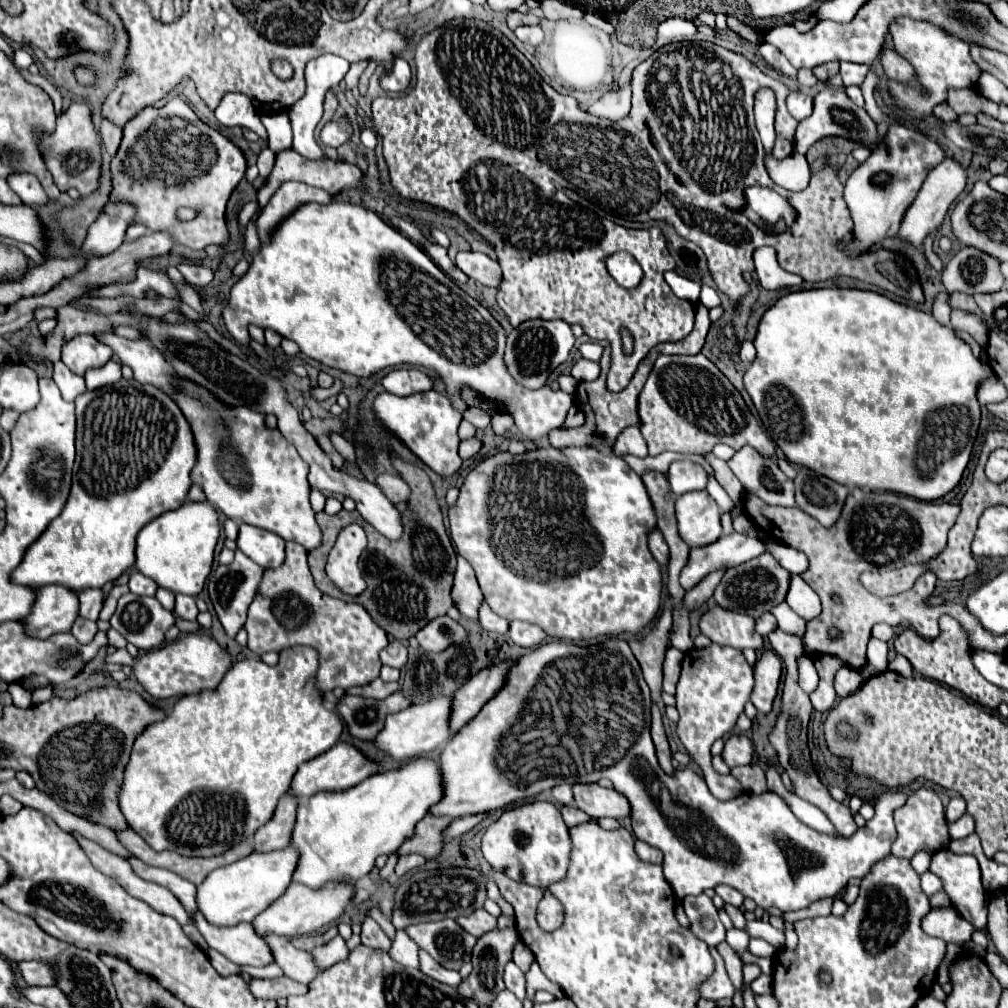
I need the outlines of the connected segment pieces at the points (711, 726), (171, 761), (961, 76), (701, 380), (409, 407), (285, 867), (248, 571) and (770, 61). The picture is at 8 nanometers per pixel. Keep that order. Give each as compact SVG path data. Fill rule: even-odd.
M712 644L708 648L694 648L686 652L682 662L682 676L676 690L676 708L680 712L680 722L676 732L688 754L700 766L702 778L706 780L710 792L722 800L736 798L738 794L744 792L744 788L736 778L716 774L716 770L712 768L710 746L714 744L714 740L734 730L740 712L744 712L744 704L750 700L752 688L754 688L752 668L748 666L740 650Z
M292 646L290 650L280 652L280 660L276 666L268 666L262 660L240 660L228 670L228 674L220 682L218 690L212 690L212 692L206 690L198 696L180 698L174 704L172 712L162 722L152 724L134 742L134 750L132 750L130 762L126 766L124 784L122 784L122 792L120 792L120 808L122 808L130 828L134 832L138 832L154 850L172 850L182 856L206 856L206 858L210 858L214 854L222 854L228 848L236 846L240 840L250 838L260 826L264 826L274 816L276 804L278 804L280 796L284 796L286 790L290 790L290 782L292 782L292 776L296 774L298 766L302 762L312 760L314 756L320 756L322 752L330 750L340 740L344 724L336 712L324 708L322 692L316 686L316 670L318 670L318 652L308 646Z
M896 18L894 22L890 22L890 36L894 40L894 50L898 50L898 54L912 64L916 72L916 82L920 84L920 88L916 88L904 82L888 80L888 92L894 98L894 104L910 118L928 118L934 106L946 102L950 88L976 88L982 70L978 64L972 62L968 44L960 38L954 38L954 34L946 34L946 30L934 26L932 22Z
M658 356L638 398L638 414L648 454L672 450L680 454L708 454L716 444L728 444L734 450L742 446L756 448L764 458L776 460L776 446L764 428L750 414L740 392L728 378L704 356Z
M434 390L424 394L412 394L408 398L394 396L394 394L380 394L374 402L378 418L384 422L384 426L394 432L426 466L430 466L440 476L450 476L458 472L462 460L458 456L458 424L462 420L462 414L454 410L452 402Z
M288 846L274 852L254 852L230 866L214 870L198 886L198 910L206 916L208 922L216 926L234 926L238 922L252 922L256 914L266 910L274 900L278 900L286 886L292 882L294 866L298 864L298 850Z
M236 550L236 558L232 564L228 566L218 566L214 570L214 574L208 580L208 592L210 592L210 600L214 604L214 610L226 630L226 634L230 638L236 638L238 630L244 626L246 622L246 610L250 606L250 602L254 600L254 594L258 590L258 584L262 580L262 566L258 566L256 562L252 562L250 558L246 558L246 554L242 554L240 550Z
M762 42L762 44L758 46L758 52L760 52L760 56L764 58L764 62L766 62L770 68L774 68L774 70L786 74L786 76L796 76L794 66L790 66L790 62L784 58L784 54L782 54L776 46L770 46L770 44Z

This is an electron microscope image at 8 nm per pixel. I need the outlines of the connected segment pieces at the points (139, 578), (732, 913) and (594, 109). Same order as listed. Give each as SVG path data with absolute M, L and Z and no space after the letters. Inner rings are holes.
M134 572L134 574L130 576L128 586L130 586L130 592L134 592L134 594L138 594L138 596L154 596L156 590L158 590L158 588L154 586L154 582L150 582L150 578L146 578L142 572Z
M726 906L724 910L726 910L726 914L730 916L730 920L732 920L734 928L738 928L738 930L746 930L746 918L744 918L744 914L742 914L742 910L740 910L740 908Z
M624 90L620 92L608 92L606 96L602 96L596 104L592 104L588 108L590 114L596 114L596 116L604 116L604 118L610 118L610 120L620 120L624 118L628 112L630 112L630 100L628 96L622 94Z

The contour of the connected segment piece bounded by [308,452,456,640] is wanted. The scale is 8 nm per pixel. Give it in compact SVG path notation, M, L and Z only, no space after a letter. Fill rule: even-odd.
M390 452L390 462L396 468L396 472L402 476L404 482L416 484L416 498L412 498L412 510L408 508L402 512L402 526L404 526L402 538L388 540L386 536L378 534L378 530L374 530L358 512L342 510L334 516L330 516L326 512L318 512L316 520L322 528L324 538L322 538L322 546L308 554L308 562L310 562L310 570L312 570L312 576L318 584L318 588L322 588L326 594L336 596L340 600L358 602L358 604L366 606L368 612L372 614L372 618L378 620L378 624L392 638L408 640L422 626L426 626L432 618L444 616L446 610L452 608L450 590L452 590L452 576L454 576L454 568L456 568L456 554L454 554L450 536L446 532L444 516L440 512L440 506L434 496L434 488L432 488L428 474L420 466L414 466L414 464L398 458L396 452ZM350 520L354 524L360 524L368 534L368 548L364 550L364 554L360 558L362 560L360 568L362 568L362 578L366 582L366 590L358 596L342 594L338 590L338 586L334 586L334 582L330 582L330 578L324 572L326 558L334 546L334 540L340 534L340 530L350 524ZM408 604L410 604L410 618L408 618Z

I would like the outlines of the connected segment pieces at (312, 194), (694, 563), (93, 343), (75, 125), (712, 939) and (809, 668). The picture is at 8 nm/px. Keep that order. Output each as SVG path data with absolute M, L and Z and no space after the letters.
M295 181L283 183L262 209L256 221L260 240L266 242L270 238L270 232L278 226L278 222L282 222L294 208L298 208L306 202L328 204L330 200L332 200L332 196L326 190L312 188L312 186Z
M744 534L720 536L718 542L702 548L692 548L686 566L680 572L680 584L684 590L694 588L706 574L718 570L720 566L738 566L758 554L768 552L768 546L760 538L750 538Z
M82 334L62 346L62 362L78 376L88 368L100 368L112 358L112 350L102 346L92 334Z
M72 104L66 112L58 116L58 126L54 134L48 134L42 138L42 156L48 166L48 170L54 176L56 186L60 192L66 192L70 188L76 188L80 196L90 196L100 186L102 176L102 138L94 128L92 112L88 104Z
M706 894L684 898L684 912L692 924L690 930L700 940L704 940L708 946L718 946L720 942L724 942L726 930L718 918L718 910L712 904L712 898L708 898Z
M806 656L800 658L798 666L800 666L800 688L802 688L806 694L812 694L812 692L816 690L816 686L818 686L816 668L814 668L812 660L806 658Z

